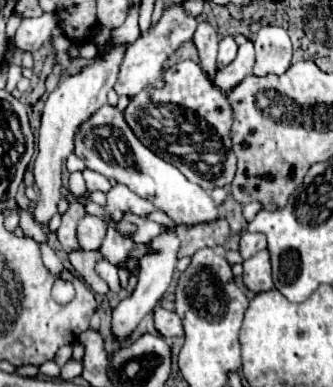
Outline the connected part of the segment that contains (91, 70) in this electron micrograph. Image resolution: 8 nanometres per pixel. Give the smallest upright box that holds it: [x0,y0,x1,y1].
[32,25,128,225]

